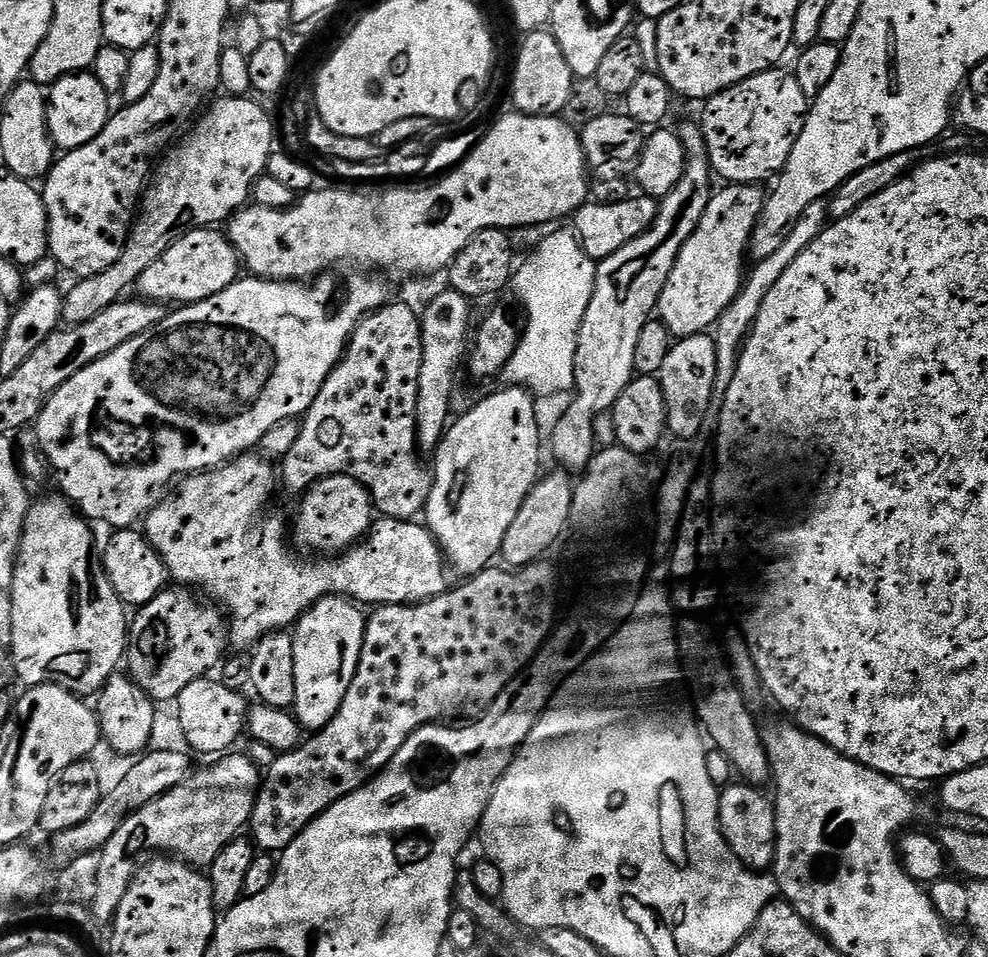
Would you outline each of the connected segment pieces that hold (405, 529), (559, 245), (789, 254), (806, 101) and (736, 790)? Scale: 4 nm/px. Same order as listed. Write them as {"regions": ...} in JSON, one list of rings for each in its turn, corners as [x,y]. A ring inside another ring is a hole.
{"regions":[[[[245,454],[237,456],[235,460],[222,465],[220,468],[214,468],[210,472],[198,472],[181,479],[178,484],[180,489],[177,490],[176,496],[171,496],[171,494],[165,495],[160,503],[148,513],[142,524],[144,536],[147,537],[154,550],[161,556],[162,562],[168,568],[169,577],[177,585],[191,586],[193,589],[201,588],[205,592],[205,594],[203,593],[205,597],[211,598],[217,605],[223,606],[226,609],[227,615],[230,617],[230,644],[233,649],[246,648],[246,650],[252,650],[264,636],[270,635],[272,632],[283,632],[291,629],[291,624],[293,627],[308,609],[313,608],[319,600],[324,600],[328,596],[346,596],[349,600],[359,602],[364,606],[367,606],[367,604],[372,604],[371,606],[383,606],[385,604],[421,604],[423,600],[433,600],[436,596],[440,596],[448,591],[450,587],[450,581],[448,581],[450,568],[446,563],[444,552],[440,548],[439,542],[432,537],[431,532],[420,522],[380,518],[373,523],[372,531],[364,537],[363,541],[349,548],[347,552],[337,555],[335,558],[317,559],[320,560],[317,564],[311,564],[308,560],[299,560],[295,556],[297,553],[293,551],[289,541],[285,539],[286,524],[284,528],[283,518],[280,516],[264,516],[264,507],[268,504],[268,495],[275,488],[278,488],[278,476],[277,473],[276,476],[272,473],[271,467],[273,468],[273,465],[263,455]]],[[[557,230],[542,242],[534,251],[527,253],[519,261],[510,281],[511,291],[516,291],[524,312],[528,315],[528,325],[523,325],[520,345],[510,362],[504,367],[502,380],[505,385],[526,388],[533,397],[556,396],[559,392],[571,393],[576,388],[574,378],[574,354],[578,346],[578,330],[582,326],[582,318],[586,314],[586,306],[590,306],[590,298],[594,294],[597,261],[591,260],[579,240],[571,231]]],[[[816,200],[810,206],[806,206],[806,210],[802,210],[802,218],[798,218],[798,222],[792,225],[790,238],[786,238],[786,242],[782,242],[782,247],[774,254],[770,254],[770,258],[762,258],[751,265],[734,302],[730,302],[730,306],[726,306],[726,310],[716,320],[714,339],[718,354],[718,374],[712,395],[713,409],[718,410],[724,404],[726,390],[730,390],[730,382],[734,382],[736,364],[740,361],[740,350],[744,347],[748,333],[752,331],[753,322],[758,318],[758,310],[762,310],[762,302],[766,302],[766,294],[770,294],[770,286],[776,285],[778,278],[786,274],[786,269],[792,265],[794,258],[798,258],[798,254],[802,254],[802,250],[806,250],[806,246],[810,246],[810,242],[814,242],[814,238],[820,236],[829,220],[828,205],[824,200]]],[[[774,67],[768,72],[754,74],[703,101],[704,117],[699,117],[698,123],[700,129],[704,131],[708,162],[713,173],[719,179],[721,176],[728,184],[759,185],[760,180],[771,181],[786,166],[790,150],[794,150],[794,142],[798,142],[802,134],[802,126],[810,107],[810,97],[802,94],[802,86],[798,86],[791,71],[780,71],[779,67]]],[[[733,782],[719,789],[718,818],[720,829],[730,846],[730,850],[749,870],[768,870],[776,862],[776,805],[763,796],[759,787],[743,782]]]]}

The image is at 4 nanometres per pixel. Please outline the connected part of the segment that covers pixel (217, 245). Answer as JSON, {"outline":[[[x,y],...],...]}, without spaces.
{"outline":[[[215,227],[199,228],[175,240],[158,258],[158,262],[146,266],[138,281],[139,295],[149,302],[172,306],[197,304],[210,298],[238,279],[242,261],[236,247],[223,231]]]}

